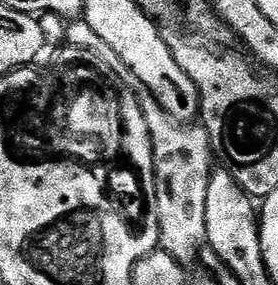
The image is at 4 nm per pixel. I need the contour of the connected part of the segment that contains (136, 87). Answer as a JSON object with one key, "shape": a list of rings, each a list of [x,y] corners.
{"shape":[[[78,18],[67,30],[70,44],[78,52],[95,53],[104,61],[107,69],[116,70],[118,77],[132,90],[140,110],[144,110],[144,122],[148,122],[148,134],[154,151],[154,177],[156,178],[156,207],[158,207],[158,248],[168,253],[181,268],[193,269],[199,263],[199,249],[206,244],[204,209],[208,203],[208,182],[216,167],[216,153],[212,137],[201,123],[182,124],[172,119],[156,102],[152,90],[122,64],[122,59],[103,42],[96,30],[88,26],[85,18]]]}

